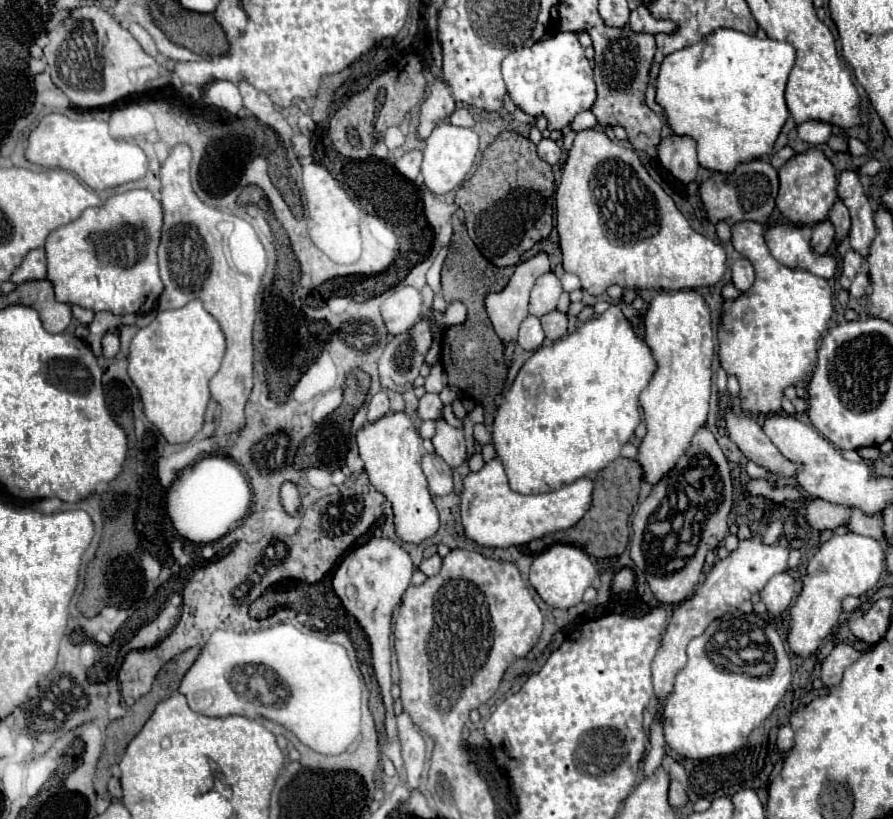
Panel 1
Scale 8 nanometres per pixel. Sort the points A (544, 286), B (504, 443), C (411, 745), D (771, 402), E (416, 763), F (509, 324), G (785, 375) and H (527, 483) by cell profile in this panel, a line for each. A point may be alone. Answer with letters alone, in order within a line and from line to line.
A
B H
C E
D G
F

